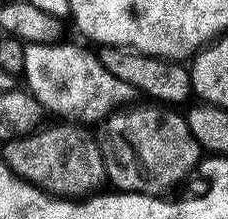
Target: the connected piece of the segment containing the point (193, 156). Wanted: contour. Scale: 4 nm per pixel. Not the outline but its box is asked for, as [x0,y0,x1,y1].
[96,105,203,197]

